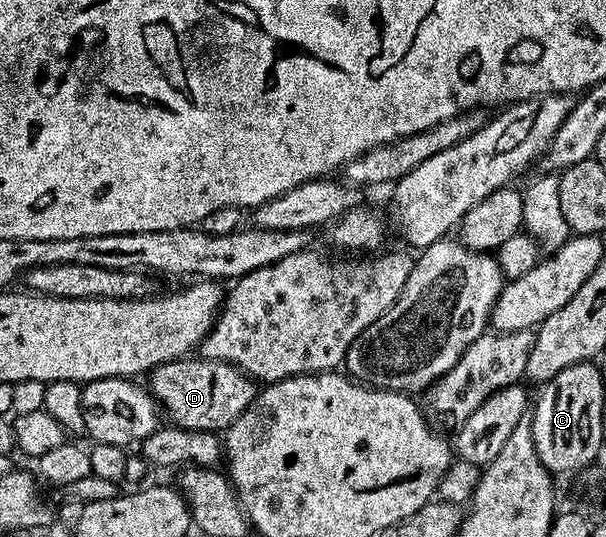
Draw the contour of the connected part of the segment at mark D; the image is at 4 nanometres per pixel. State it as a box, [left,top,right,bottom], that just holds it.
[147,357,258,433]

